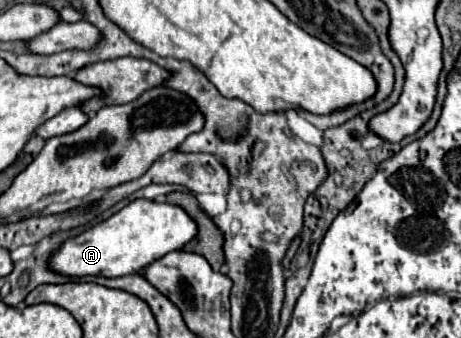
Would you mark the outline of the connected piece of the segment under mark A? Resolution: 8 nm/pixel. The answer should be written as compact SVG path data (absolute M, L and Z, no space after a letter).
M137 198L111 218L99 222L75 238L65 240L63 246L51 256L49 264L55 272L65 276L119 278L145 270L145 266L163 258L165 254L181 250L195 236L197 224L181 206Z

